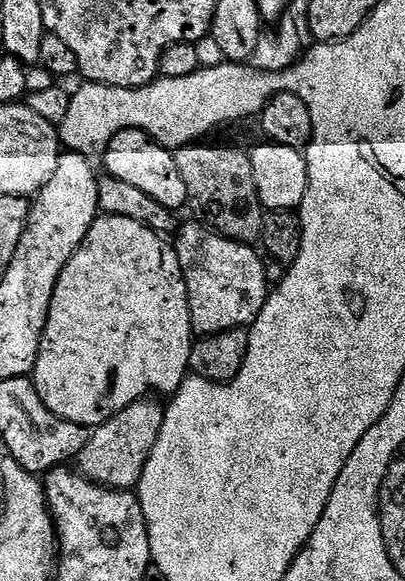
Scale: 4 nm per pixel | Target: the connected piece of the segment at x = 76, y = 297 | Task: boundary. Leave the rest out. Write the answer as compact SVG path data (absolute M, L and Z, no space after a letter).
M101 213L91 225L87 237L83 237L83 245L79 245L71 261L67 261L63 273L59 273L59 281L51 297L47 325L43 329L43 337L39 345L39 357L35 361L35 369L31 378L39 397L43 397L43 405L47 405L47 409L51 409L51 413L55 413L60 419L75 421L90 429L98 427L100 423L107 422L115 413L127 409L127 405L152 396L154 393L158 396L165 395L161 397L172 397L185 380L186 375L190 374L189 362L191 361L191 349L195 342L195 332L191 325L187 285L179 265L176 246L170 240L168 243L165 239L168 238L164 234L153 231L147 225L139 225L139 221L131 221L131 217L115 217Z

